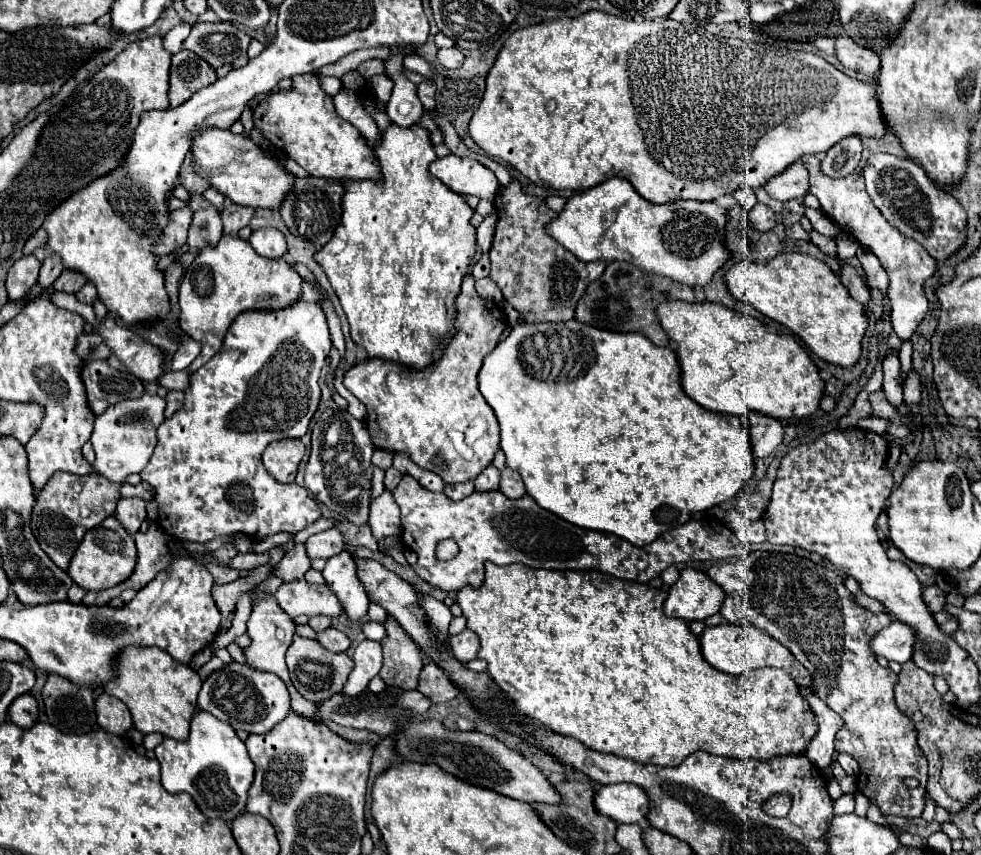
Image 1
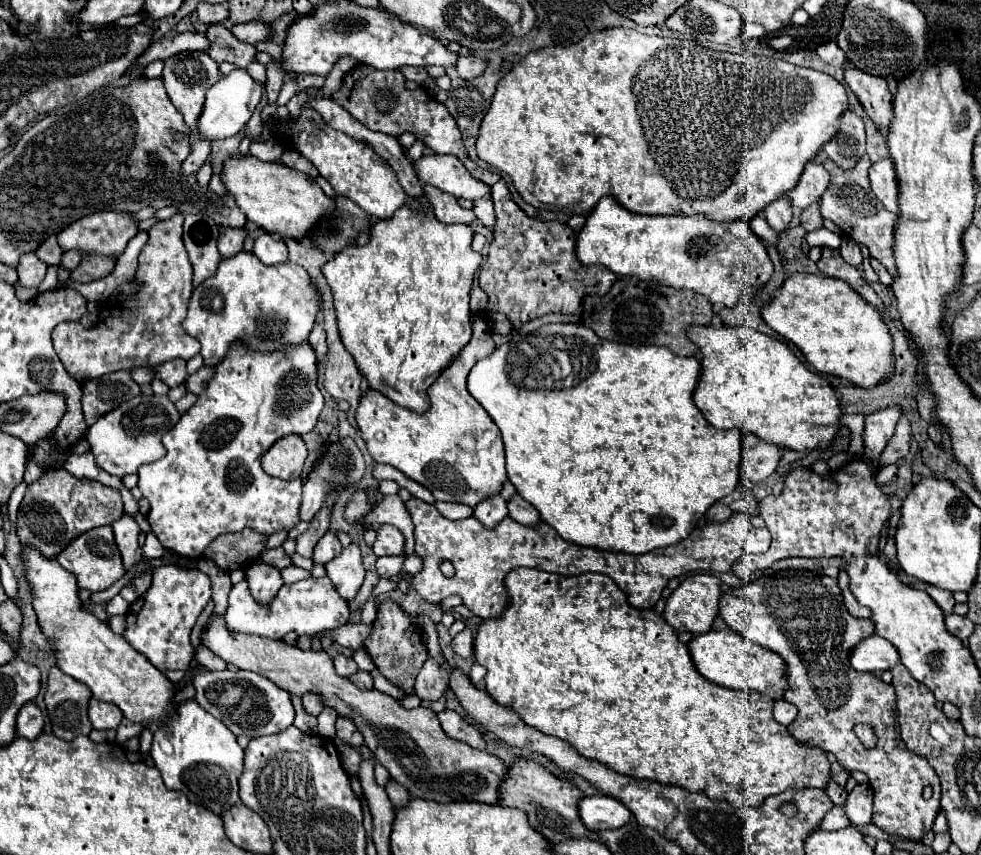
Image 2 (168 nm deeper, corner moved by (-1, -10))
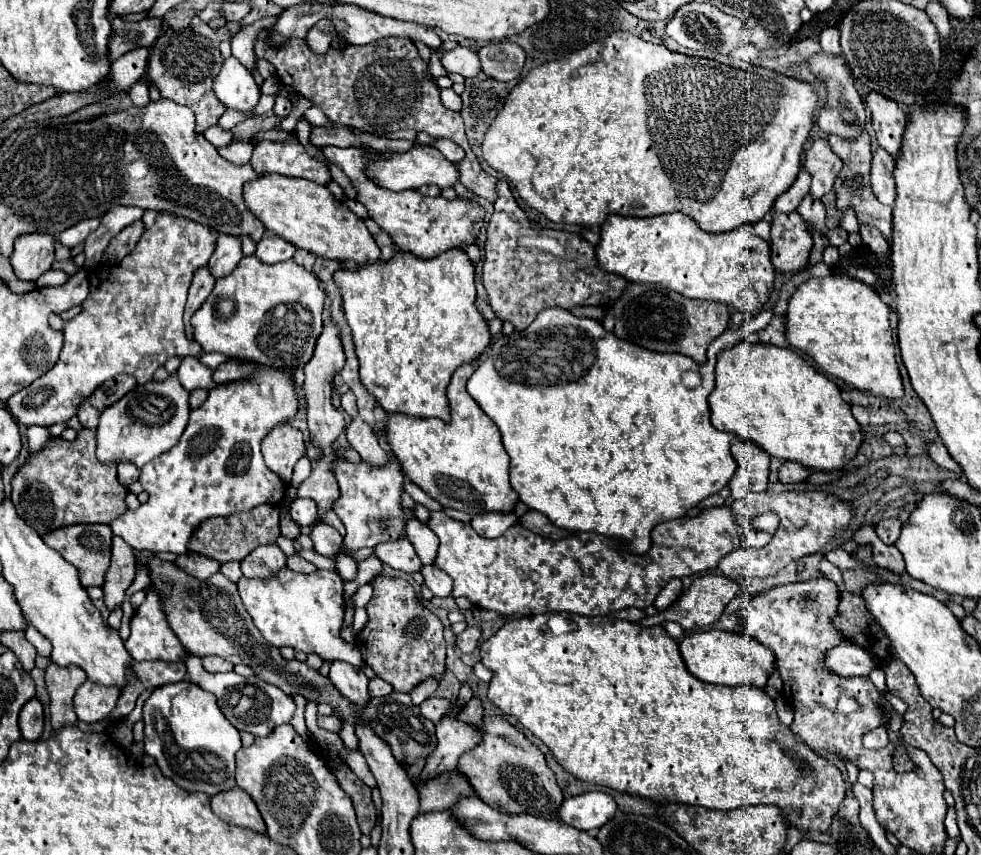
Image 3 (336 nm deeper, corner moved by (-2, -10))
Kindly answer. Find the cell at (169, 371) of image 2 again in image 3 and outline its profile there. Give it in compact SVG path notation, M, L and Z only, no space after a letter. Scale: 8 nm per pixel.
M184 357L178 371L178 381L180 385L184 385L186 391L194 391L194 389L212 389L212 369L204 367L196 357Z

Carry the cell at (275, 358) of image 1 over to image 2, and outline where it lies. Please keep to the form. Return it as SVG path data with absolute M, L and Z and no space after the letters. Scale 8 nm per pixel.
M303 343L299 345L299 349L293 349L293 351L287 351L287 357L283 353L255 353L255 351L249 351L245 345L233 345L231 351L227 353L227 357L215 367L217 373L215 377L209 381L207 389L199 395L199 401L187 411L181 415L179 423L167 431L163 435L163 445L167 447L167 455L159 461L153 461L153 463L147 463L147 465L141 465L139 467L139 489L145 493L145 497L149 499L151 503L151 509L149 509L149 515L147 515L147 521L149 521L149 527L151 531L157 535L159 543L171 551L171 553L177 553L181 557L191 557L191 559L197 559L203 555L205 547L221 533L233 533L233 531L239 531L239 529L245 529L245 527L253 527L255 531L259 533L273 533L277 529L291 529L293 525L299 523L299 505L301 505L301 483L281 483L281 479L271 479L267 477L267 473L261 469L261 457L263 453L283 435L289 435L289 433L297 433L297 435L303 435L307 431L311 431L319 419L319 413L323 409L323 395L321 391L317 389L317 361L315 361L315 351L311 349L309 343Z

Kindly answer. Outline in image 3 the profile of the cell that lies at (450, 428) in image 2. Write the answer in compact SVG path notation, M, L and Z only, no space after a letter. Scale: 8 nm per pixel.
M478 359L472 363L464 363L452 375L452 381L446 389L446 397L450 403L450 423L442 423L440 419L418 419L404 413L390 413L384 427L386 443L390 451L396 455L396 459L400 461L404 475L410 481L414 481L420 489L424 489L440 505L464 511L468 515L478 515L488 511L512 511L518 495L514 493L508 481L510 457L502 447L500 431L496 429L494 421L476 405L476 401L466 391L466 381L472 375L476 363Z

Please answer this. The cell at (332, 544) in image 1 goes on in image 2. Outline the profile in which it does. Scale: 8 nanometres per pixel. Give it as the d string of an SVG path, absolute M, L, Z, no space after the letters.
M327 531L327 533L317 541L317 545L315 545L313 561L325 565L327 561L331 561L333 557L337 557L339 553L341 553L341 543L339 543L337 535L331 533L331 531Z

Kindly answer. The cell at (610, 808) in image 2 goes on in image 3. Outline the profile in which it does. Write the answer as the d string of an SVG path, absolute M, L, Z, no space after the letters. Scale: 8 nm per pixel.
M602 791L570 797L560 807L560 819L580 831L596 831L616 815L616 801Z

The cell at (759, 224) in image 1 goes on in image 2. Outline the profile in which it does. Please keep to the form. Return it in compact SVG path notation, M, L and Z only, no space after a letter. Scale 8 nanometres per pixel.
M779 197L779 199L773 201L771 205L767 205L767 207L763 209L763 213L765 213L767 223L769 223L775 231L781 233L781 231L787 229L789 221L791 221L791 217L793 217L793 207L791 207L789 197Z

